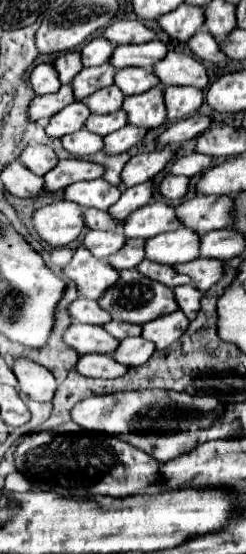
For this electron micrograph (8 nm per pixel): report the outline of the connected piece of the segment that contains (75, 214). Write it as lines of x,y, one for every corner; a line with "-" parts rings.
61,199
37,209
33,215
33,227
45,243
65,247
73,243
87,225
83,219
83,209
73,201

